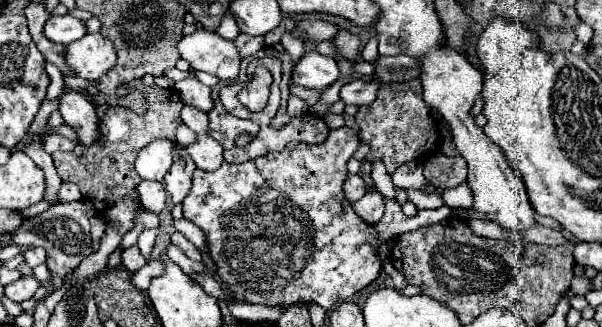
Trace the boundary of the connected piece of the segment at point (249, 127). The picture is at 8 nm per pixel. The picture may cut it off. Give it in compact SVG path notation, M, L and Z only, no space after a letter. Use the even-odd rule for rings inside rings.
M220 80L214 88L212 88L212 100L214 100L214 108L212 112L208 112L208 118L210 118L210 126L208 126L208 134L220 142L224 148L232 148L236 138L242 134L242 132L248 132L252 136L256 136L258 132L258 124L254 124L252 120L240 120L236 116L232 116L220 102L218 98L218 88L226 86L228 82L226 80Z

